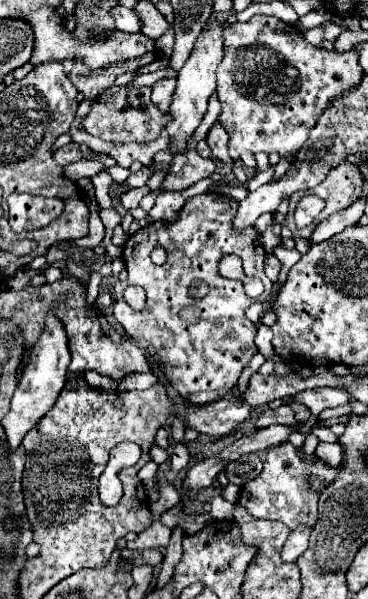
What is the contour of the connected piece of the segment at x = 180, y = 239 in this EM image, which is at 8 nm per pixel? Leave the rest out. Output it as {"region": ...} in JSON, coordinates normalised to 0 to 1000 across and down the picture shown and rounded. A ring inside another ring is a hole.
{"region":[[[546,322],[503,336],[481,369],[405,372],[334,409],[334,436],[351,462],[345,469],[313,472],[313,533],[345,559],[421,599],[481,656],[524,676],[579,673],[644,643],[655,619],[698,589],[698,576],[688,573],[698,543],[666,529],[666,516],[693,503],[720,506],[742,486],[742,472],[715,456],[720,416],[704,386],[693,379],[633,382],[644,342],[639,332],[601,322]],[[427,412],[454,419],[443,442],[410,436],[410,419]],[[617,422],[639,422],[660,432],[666,459],[715,469],[720,486],[704,499],[677,499],[655,469],[595,459],[590,439]],[[530,469],[563,472],[568,489],[557,496],[519,492],[519,472]],[[345,476],[394,479],[394,516],[367,519],[340,506],[334,486]]]}

